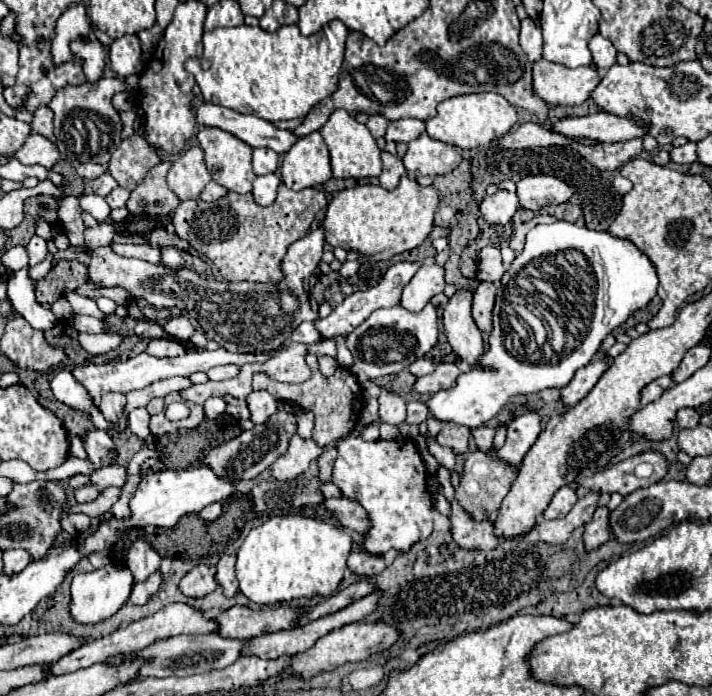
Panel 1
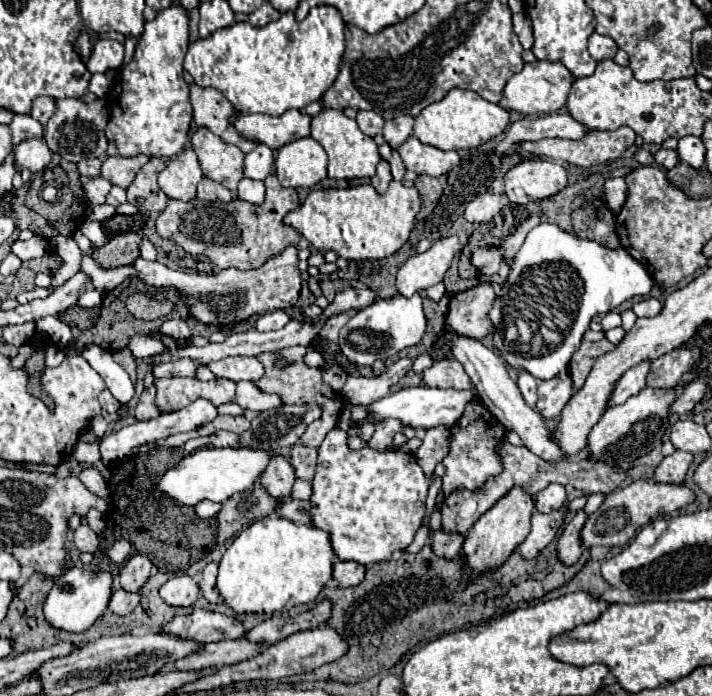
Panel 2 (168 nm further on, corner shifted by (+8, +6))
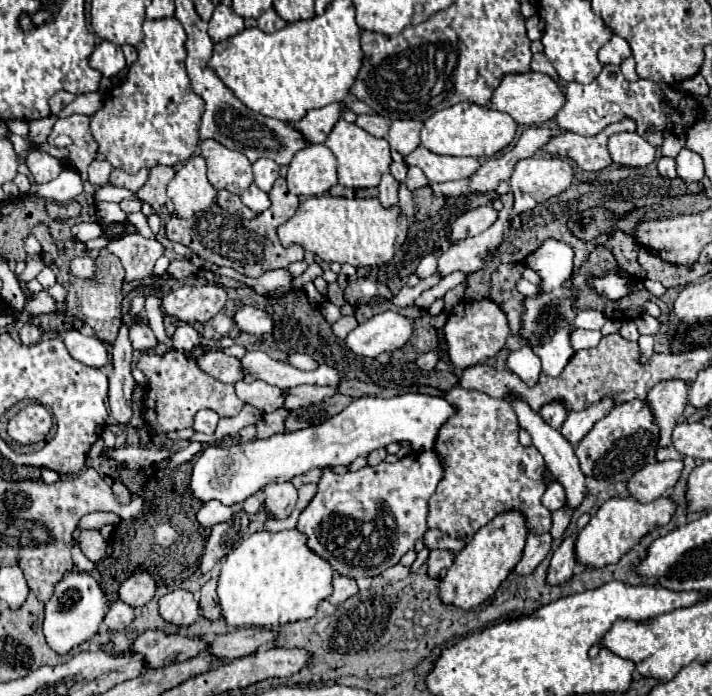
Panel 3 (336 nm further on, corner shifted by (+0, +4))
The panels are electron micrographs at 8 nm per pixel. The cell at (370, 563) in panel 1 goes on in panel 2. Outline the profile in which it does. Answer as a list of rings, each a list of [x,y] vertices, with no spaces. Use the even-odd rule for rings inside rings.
[[[334,560],[334,578],[338,580],[338,586],[348,588],[348,586],[356,586],[364,580],[366,576],[366,568],[362,564],[356,562],[344,562],[344,560]]]

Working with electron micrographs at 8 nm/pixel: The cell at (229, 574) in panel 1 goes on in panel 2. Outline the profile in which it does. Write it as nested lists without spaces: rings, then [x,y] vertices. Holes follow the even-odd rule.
[[[210,562],[206,564],[206,568],[202,570],[202,578],[200,578],[200,590],[202,590],[202,596],[216,604],[220,594],[218,594],[218,588],[216,588],[216,574],[218,574],[218,562]]]

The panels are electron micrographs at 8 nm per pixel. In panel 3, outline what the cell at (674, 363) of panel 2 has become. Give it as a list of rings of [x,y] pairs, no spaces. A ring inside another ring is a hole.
[[[660,382],[648,392],[646,404],[652,410],[652,422],[658,424],[660,428],[660,438],[658,438],[658,448],[656,448],[656,460],[680,460],[682,454],[674,450],[670,442],[672,428],[676,426],[676,420],[682,416],[684,406],[686,406],[686,396],[688,396],[688,386],[684,382]]]

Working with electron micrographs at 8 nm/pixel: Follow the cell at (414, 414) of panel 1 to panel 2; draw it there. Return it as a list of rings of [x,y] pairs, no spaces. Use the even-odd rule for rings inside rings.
[[[394,418],[380,420],[376,424],[376,432],[370,438],[368,446],[370,448],[376,448],[376,450],[390,450],[390,448],[394,448],[392,438],[394,438],[396,432],[402,432],[402,428],[404,428],[404,424],[400,420],[394,420]]]

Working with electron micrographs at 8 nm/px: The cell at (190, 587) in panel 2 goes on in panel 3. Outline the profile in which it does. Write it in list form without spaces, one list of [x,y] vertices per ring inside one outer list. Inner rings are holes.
[[[174,590],[160,598],[160,616],[176,626],[190,626],[198,620],[200,608],[188,590]]]

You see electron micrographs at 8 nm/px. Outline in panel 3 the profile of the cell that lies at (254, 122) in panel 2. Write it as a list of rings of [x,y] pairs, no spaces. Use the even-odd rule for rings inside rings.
[[[334,102],[334,104],[328,104],[320,110],[310,110],[298,124],[296,128],[304,134],[304,138],[312,144],[322,144],[328,134],[332,132],[334,124],[340,120],[344,108],[340,102]]]

